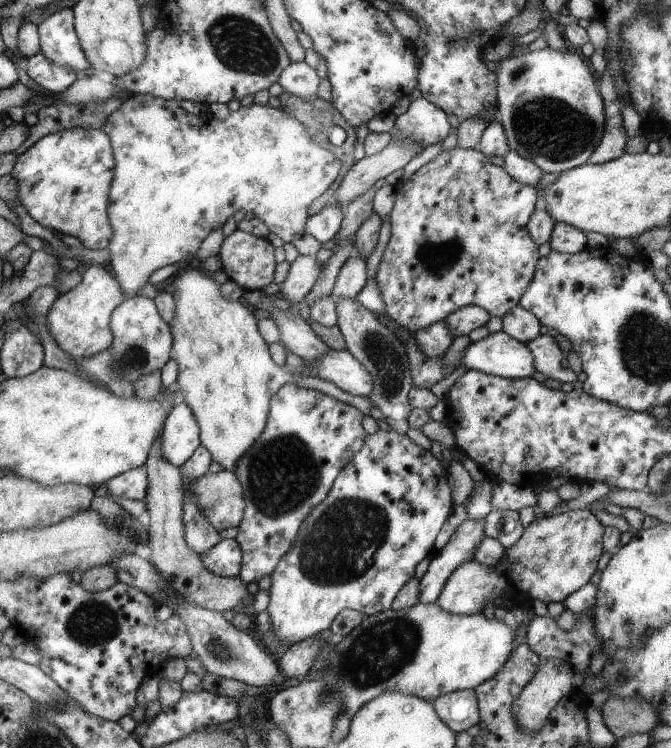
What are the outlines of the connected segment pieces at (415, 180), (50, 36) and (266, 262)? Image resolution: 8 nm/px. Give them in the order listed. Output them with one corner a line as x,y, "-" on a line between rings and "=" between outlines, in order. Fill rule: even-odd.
453,147
448,152
441,152
436,158
422,166
421,169
416,170
410,178
401,183
395,186
395,205
389,215
391,238
381,256
376,275
385,310
395,324
407,329
413,335
421,328
443,320
455,338
462,335
466,336
475,328
486,325
492,316
502,318
508,311
518,306
519,300
526,292
531,280
534,279
536,263
539,262
540,258
538,246
536,246
535,240
527,228
527,222
534,214
536,207
539,206
537,203
538,189
517,181
507,169
494,165
483,152
476,148
461,149
460,147
=
74,8
52,13
41,24
44,56
55,65
72,67
77,74
91,66
75,31
=
236,229
224,239
218,255
222,262
221,268
230,280
237,282
246,291
260,291
274,280
277,265
274,250
274,245
266,237

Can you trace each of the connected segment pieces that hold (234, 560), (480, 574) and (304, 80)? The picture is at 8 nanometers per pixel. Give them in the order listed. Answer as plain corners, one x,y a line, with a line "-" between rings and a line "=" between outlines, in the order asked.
222,539
212,549
201,554
203,565
221,577
238,577
242,567
243,551
236,539
=
588,508
550,517
535,517
534,521
524,529
517,542
504,549
502,558
494,566
487,568
480,559
474,558
456,567
450,578
444,583
443,591
435,603
452,614
478,615
483,612
487,601
494,602
500,596
514,601
517,592
518,596
528,598
529,605
532,606
539,600
546,605
550,602
563,602
567,596
590,582
592,574
596,572
598,559
604,552
603,534
605,530
606,528
=
301,60
298,62
291,61
282,70
277,82
286,94
296,95
303,100
312,100
318,97
316,92
318,92
320,80
321,78
316,73
316,69

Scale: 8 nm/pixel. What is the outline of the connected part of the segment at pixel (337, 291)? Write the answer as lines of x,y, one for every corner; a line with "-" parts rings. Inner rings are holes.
348,257
338,273
332,296
354,299
367,283
366,260
360,257

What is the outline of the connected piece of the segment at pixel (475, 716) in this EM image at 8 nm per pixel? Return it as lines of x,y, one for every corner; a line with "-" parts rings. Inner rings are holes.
474,689
452,691
432,702
436,712
454,732
472,731
479,724
478,697

